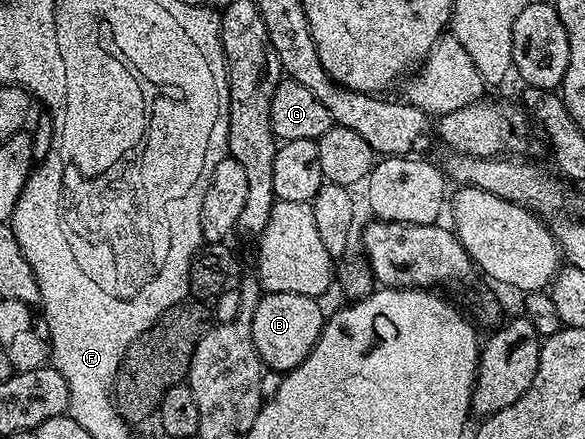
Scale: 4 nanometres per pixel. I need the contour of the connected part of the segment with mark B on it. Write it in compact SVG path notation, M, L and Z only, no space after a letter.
M267 293L261 295L254 310L252 333L254 346L260 355L260 363L265 369L287 374L297 368L314 350L324 329L326 312L320 309L317 297L296 293Z

